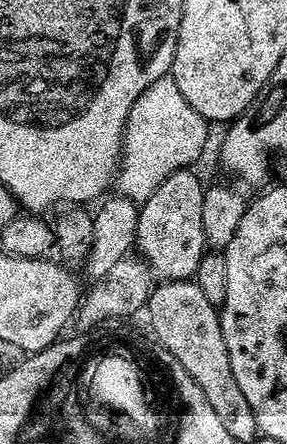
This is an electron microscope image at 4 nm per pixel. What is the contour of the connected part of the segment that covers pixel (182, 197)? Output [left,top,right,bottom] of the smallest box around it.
[136,168,208,282]

